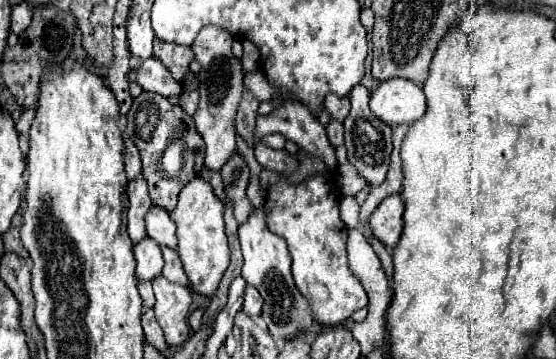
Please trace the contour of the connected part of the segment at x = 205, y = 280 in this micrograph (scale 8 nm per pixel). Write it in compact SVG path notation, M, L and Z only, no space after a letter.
M194 178L180 192L178 206L170 216L178 228L176 230L178 254L182 258L186 276L190 280L190 288L196 290L198 294L212 296L230 262L230 250L224 234L224 202L216 198L210 182L202 178Z

